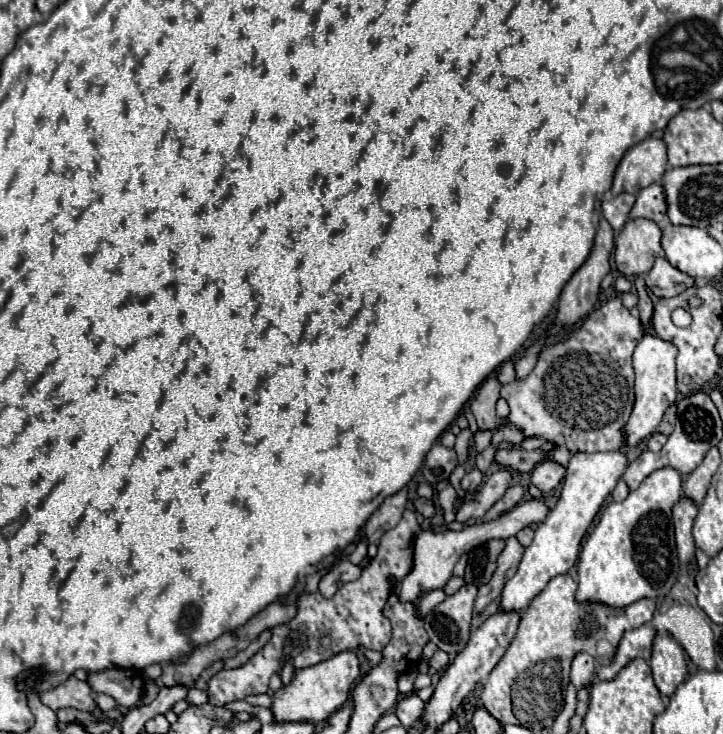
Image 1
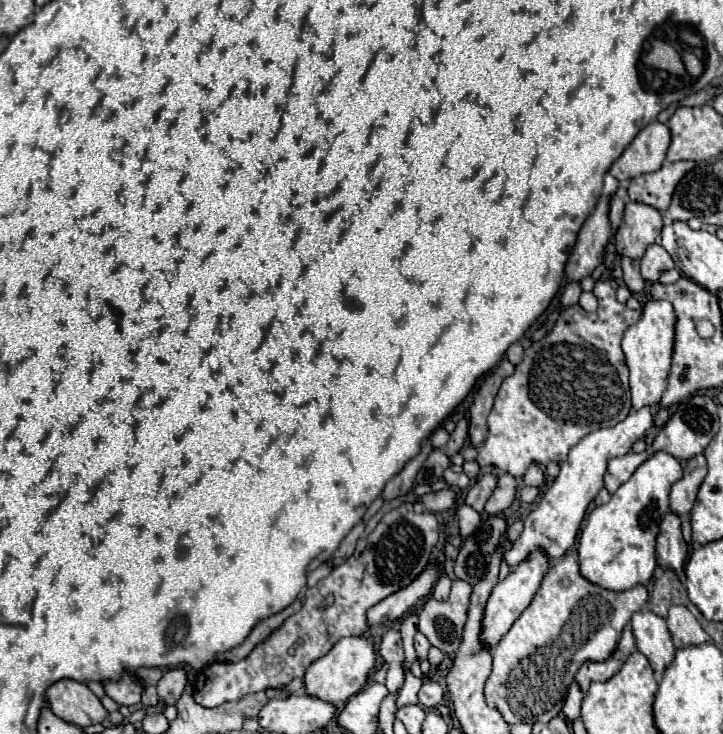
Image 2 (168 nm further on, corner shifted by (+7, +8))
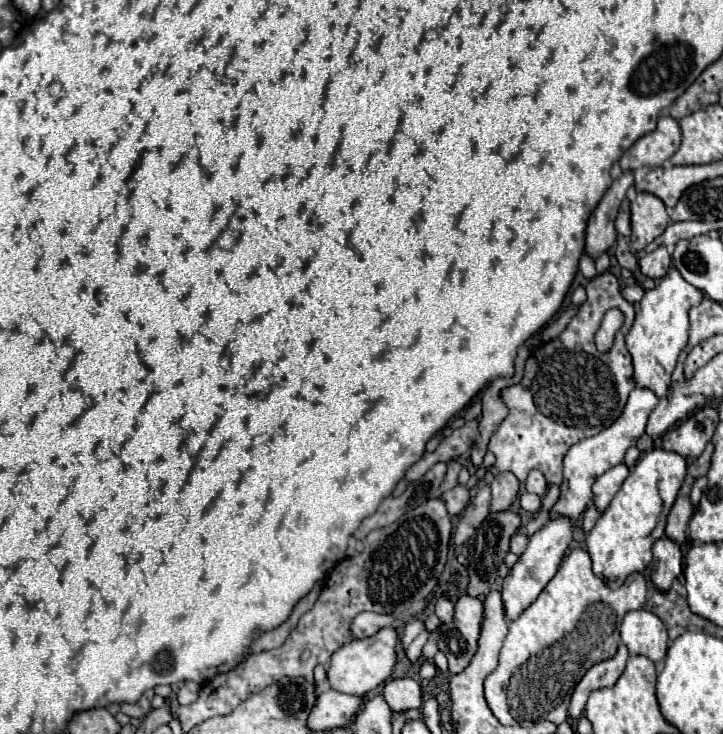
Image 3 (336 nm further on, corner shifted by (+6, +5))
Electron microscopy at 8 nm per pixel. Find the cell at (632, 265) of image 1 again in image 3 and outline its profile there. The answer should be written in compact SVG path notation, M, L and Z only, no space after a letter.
M638 192L630 208L632 208L630 252L638 254L666 230L670 216L666 212L664 202L650 192Z

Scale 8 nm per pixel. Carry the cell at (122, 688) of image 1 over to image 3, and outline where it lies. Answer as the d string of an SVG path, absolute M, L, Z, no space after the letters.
M148 690L148 692L140 698L138 704L122 704L122 706L120 706L120 712L128 714L130 718L144 718L144 716L152 710L152 706L150 706L152 698L154 698L154 690Z

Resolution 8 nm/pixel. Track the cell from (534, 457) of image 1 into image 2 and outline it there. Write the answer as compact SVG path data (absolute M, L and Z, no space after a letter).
M613 279L595 283L595 297L599 299L599 307L595 313L583 311L579 305L569 307L561 313L553 329L541 339L535 341L529 349L525 349L523 361L515 365L513 375L505 377L497 397L493 411L487 419L489 433L481 443L477 463L481 467L499 467L501 471L511 473L513 477L521 477L531 463L547 465L549 461L565 461L565 455L573 445L577 445L585 435L603 429L615 427L621 423L631 411L631 393L629 393L629 369L625 365L625 357L621 351L623 333L635 325L641 317L639 311L629 309L627 305L615 299L617 283Z

